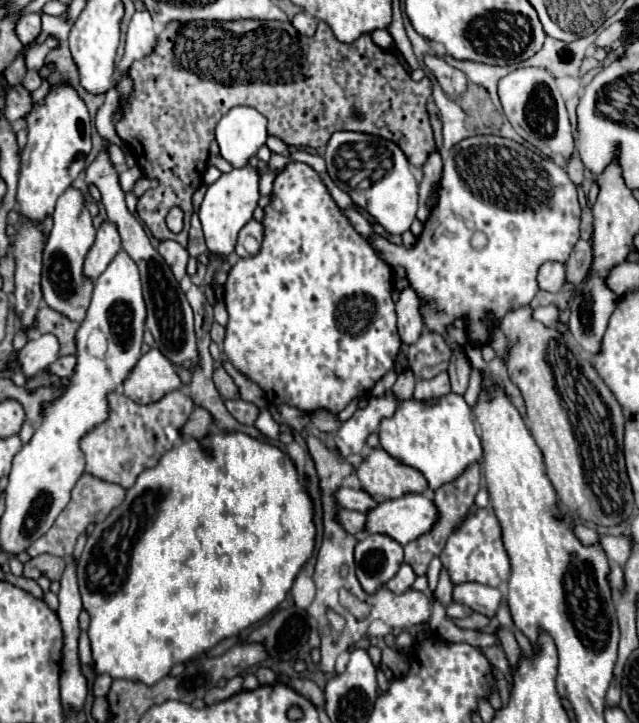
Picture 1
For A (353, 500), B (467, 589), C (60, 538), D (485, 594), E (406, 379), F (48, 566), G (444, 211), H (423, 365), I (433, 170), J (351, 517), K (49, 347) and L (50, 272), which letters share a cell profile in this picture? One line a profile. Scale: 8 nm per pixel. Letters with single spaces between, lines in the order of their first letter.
A
B D
C
E
F
G
H
I
J
K
L

